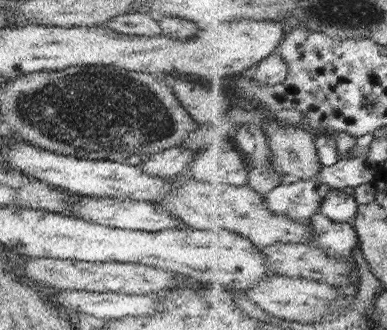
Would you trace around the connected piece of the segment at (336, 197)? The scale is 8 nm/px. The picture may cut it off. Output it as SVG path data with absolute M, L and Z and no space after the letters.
M332 189L322 203L325 216L338 223L351 223L359 216L360 204L351 190Z

